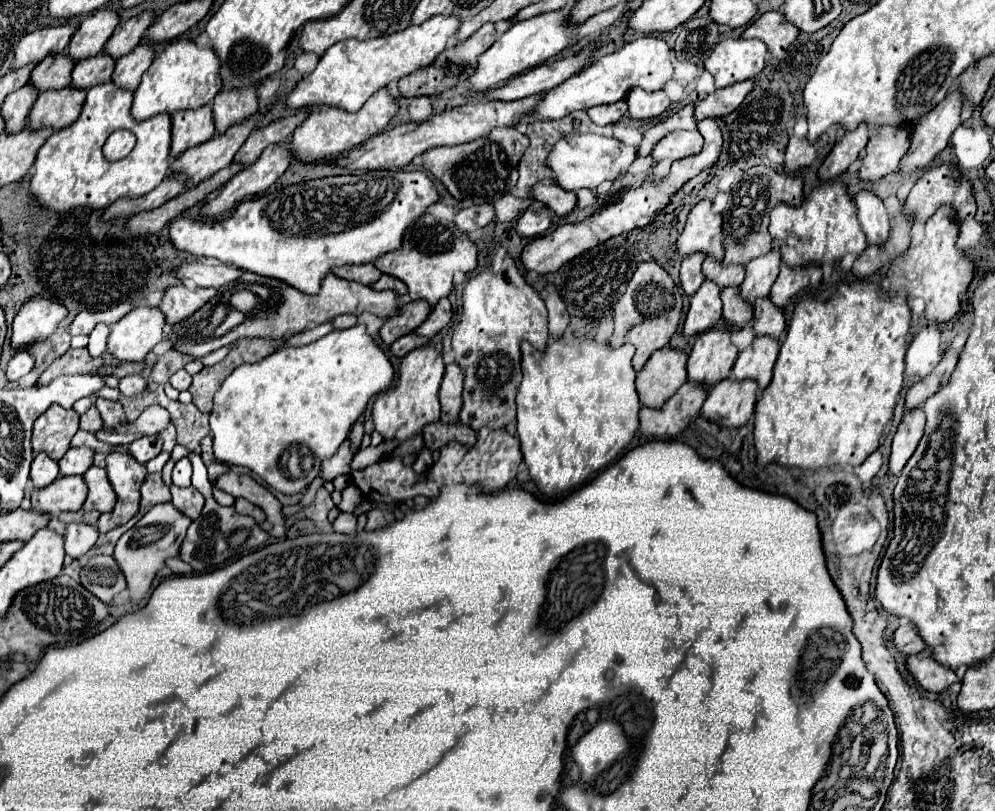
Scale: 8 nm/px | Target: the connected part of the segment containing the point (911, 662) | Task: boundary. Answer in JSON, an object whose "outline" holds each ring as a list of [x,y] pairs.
{"outline":[[[925,648],[923,652],[909,656],[907,670],[915,676],[915,680],[921,684],[921,688],[927,692],[943,692],[947,686],[957,682],[955,670],[939,664],[933,658],[931,648]]]}

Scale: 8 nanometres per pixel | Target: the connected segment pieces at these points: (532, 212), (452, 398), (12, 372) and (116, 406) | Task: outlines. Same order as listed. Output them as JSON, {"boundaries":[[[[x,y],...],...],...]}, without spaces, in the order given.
{"boundaries":[[[[529,204],[523,212],[523,218],[517,220],[517,234],[521,236],[539,236],[551,226],[551,212],[543,204]]],[[[447,364],[443,384],[439,390],[441,400],[441,420],[457,422],[457,412],[461,410],[461,392],[463,392],[463,370],[457,364]]],[[[21,348],[21,350],[17,350],[17,352],[11,356],[11,360],[9,360],[7,378],[9,378],[9,380],[17,380],[17,378],[29,374],[29,372],[33,370],[33,366],[35,366],[35,358],[29,354],[29,350]]],[[[97,398],[95,406],[97,406],[99,412],[101,412],[101,418],[103,418],[103,426],[105,426],[105,428],[115,428],[117,424],[127,422],[125,412],[123,412],[123,406],[121,406],[119,402],[105,400],[105,398]]]]}

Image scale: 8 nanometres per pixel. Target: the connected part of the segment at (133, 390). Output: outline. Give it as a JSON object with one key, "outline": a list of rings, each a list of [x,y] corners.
{"outline":[[[129,374],[119,380],[119,390],[121,394],[127,394],[127,396],[141,394],[145,390],[145,378],[141,374]]]}

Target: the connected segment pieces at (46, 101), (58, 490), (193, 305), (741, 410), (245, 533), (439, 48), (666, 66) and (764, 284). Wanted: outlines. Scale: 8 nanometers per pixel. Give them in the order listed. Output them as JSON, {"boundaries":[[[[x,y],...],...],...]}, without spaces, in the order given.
{"boundaries":[[[[65,86],[61,90],[47,90],[41,92],[35,106],[31,108],[31,122],[29,128],[41,130],[45,126],[53,126],[55,130],[61,130],[69,124],[73,124],[83,108],[87,90]]],[[[59,476],[53,484],[33,490],[31,504],[33,510],[45,514],[61,514],[79,510],[87,496],[87,484],[81,476]]],[[[183,284],[171,286],[163,300],[159,302],[159,310],[165,314],[167,324],[177,324],[181,320],[185,320],[187,316],[191,316],[197,308],[201,308],[203,304],[207,304],[209,298],[213,298],[217,292],[213,288],[195,288],[189,290]]],[[[725,378],[717,382],[701,408],[701,414],[717,424],[739,428],[747,424],[757,402],[757,382],[755,380],[735,380]]],[[[191,452],[191,464],[193,464],[193,486],[201,488],[201,492],[205,496],[205,508],[203,508],[201,518],[193,520],[191,526],[187,528],[187,536],[181,544],[179,558],[183,562],[187,562],[195,572],[211,572],[235,556],[241,558],[241,556],[249,554],[251,550],[265,546],[269,540],[269,534],[263,532],[253,518],[241,516],[233,508],[225,508],[225,506],[219,506],[215,502],[215,498],[211,494],[213,486],[207,478],[207,468],[205,468],[203,460],[199,458],[199,454]]],[[[439,14],[419,26],[409,24],[405,30],[399,30],[395,34],[369,40],[341,40],[323,54],[317,68],[309,76],[305,76],[287,96],[287,106],[299,110],[305,106],[321,104],[345,108],[347,112],[357,112],[373,92],[387,86],[391,80],[399,80],[401,76],[433,64],[437,54],[445,50],[447,40],[457,34],[459,24],[461,18]]],[[[641,36],[629,44],[625,44],[619,52],[607,54],[601,60],[593,62],[585,72],[579,72],[565,80],[563,84],[551,88],[541,96],[533,112],[529,114],[527,122],[537,122],[537,120],[559,120],[575,110],[587,110],[591,106],[599,104],[613,104],[625,96],[631,88],[643,88],[647,92],[661,90],[663,84],[673,76],[673,64],[669,60],[671,50],[665,40],[657,36]]],[[[775,246],[765,256],[753,258],[747,264],[747,274],[741,284],[741,294],[745,302],[753,304],[757,296],[767,296],[771,292],[771,286],[779,274],[779,266],[781,266],[781,252]]]]}

